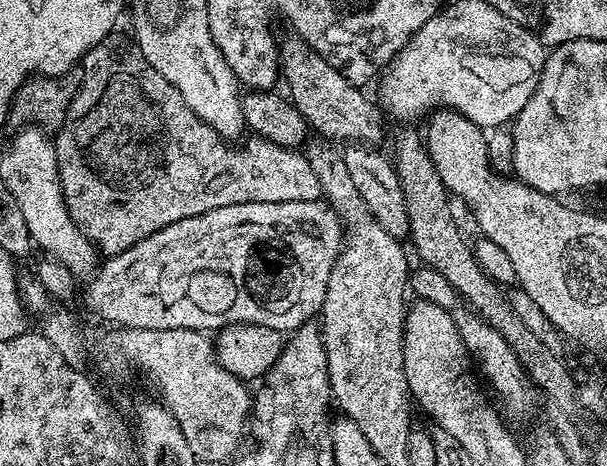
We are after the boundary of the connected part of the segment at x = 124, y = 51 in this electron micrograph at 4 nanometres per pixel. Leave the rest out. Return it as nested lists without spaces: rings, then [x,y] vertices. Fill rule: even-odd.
[[[111,35],[106,37],[100,43],[96,43],[96,47],[91,49],[82,56],[80,68],[82,71],[82,86],[78,92],[74,94],[70,110],[66,112],[64,123],[56,130],[56,136],[53,138],[54,150],[56,151],[56,159],[58,160],[58,170],[60,171],[60,187],[64,195],[64,203],[68,204],[68,195],[72,189],[72,181],[76,185],[76,181],[84,181],[84,185],[92,183],[90,177],[96,177],[96,183],[102,185],[104,189],[112,187],[118,189],[114,185],[120,185],[116,177],[140,177],[140,193],[138,197],[134,197],[134,193],[130,191],[130,197],[126,195],[126,199],[120,195],[116,195],[112,189],[110,193],[110,201],[114,201],[116,205],[120,205],[118,215],[120,217],[102,217],[102,231],[106,231],[108,235],[114,235],[112,243],[104,243],[101,252],[106,255],[113,255],[125,251],[126,248],[132,247],[140,242],[146,236],[152,235],[154,232],[160,231],[161,228],[168,227],[170,223],[176,223],[180,219],[189,219],[196,215],[204,215],[205,212],[213,211],[218,207],[228,207],[229,204],[240,203],[280,203],[278,197],[282,197],[282,193],[294,193],[294,189],[282,189],[282,185],[278,185],[278,181],[282,181],[282,177],[286,177],[286,173],[282,173],[282,169],[286,169],[286,165],[270,165],[270,153],[274,153],[276,143],[266,141],[257,135],[251,136],[250,142],[243,149],[230,149],[231,142],[219,135],[212,127],[208,127],[208,123],[204,123],[204,119],[200,119],[200,115],[196,115],[196,111],[192,111],[192,107],[188,107],[188,103],[184,103],[184,95],[180,95],[180,91],[176,91],[176,87],[172,87],[172,83],[168,83],[168,79],[158,79],[152,71],[148,71],[148,59],[140,57],[144,55],[144,51],[140,51],[138,42],[133,36],[118,37],[119,35]]]

